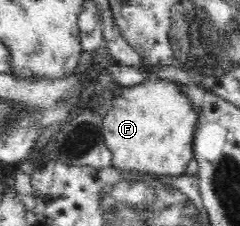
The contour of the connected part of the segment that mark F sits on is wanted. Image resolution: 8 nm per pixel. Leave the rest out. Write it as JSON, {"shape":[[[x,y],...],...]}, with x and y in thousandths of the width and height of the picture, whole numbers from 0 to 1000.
{"shape":[[[642,345],[608,350],[600,363],[554,381],[508,385],[504,407],[463,447],[458,478],[450,482],[446,504],[429,518],[429,602],[442,646],[450,646],[458,668],[467,668],[467,730],[475,743],[492,743],[492,752],[508,757],[513,765],[563,757],[567,765],[625,770],[633,779],[729,779],[767,770],[775,739],[783,739],[783,721],[792,721],[800,699],[808,699],[804,624],[825,527],[833,527],[833,496],[825,496],[825,487],[817,487],[817,478],[792,460],[792,438],[783,438],[783,425],[767,416],[767,398],[758,398],[758,389],[750,389],[733,363],[717,363],[696,350]]]}

